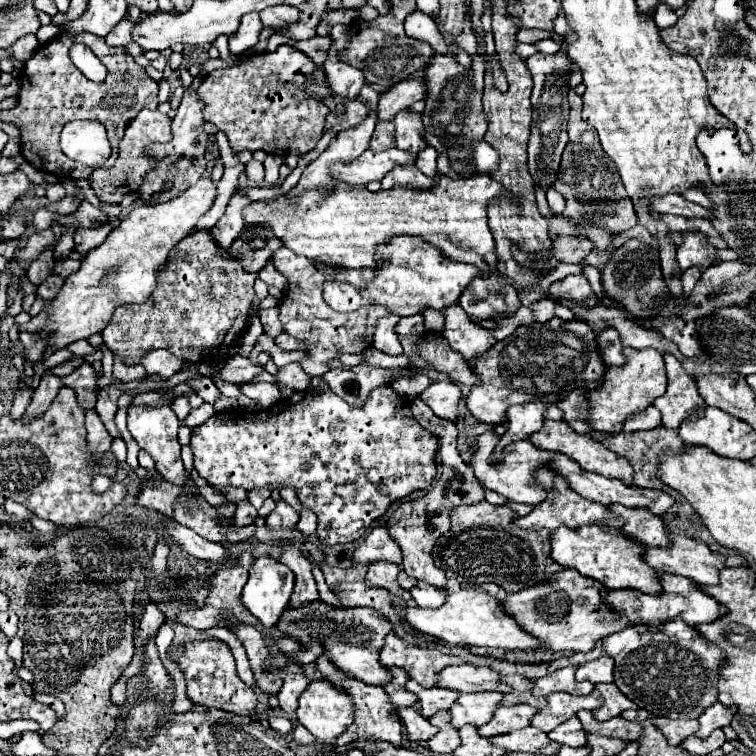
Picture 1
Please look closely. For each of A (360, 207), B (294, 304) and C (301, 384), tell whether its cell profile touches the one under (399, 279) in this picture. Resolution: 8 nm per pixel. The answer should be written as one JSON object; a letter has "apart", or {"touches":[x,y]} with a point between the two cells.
{"A":{"touches":[432,246]},"B":{"touches":[348,311]},"C":"apart"}

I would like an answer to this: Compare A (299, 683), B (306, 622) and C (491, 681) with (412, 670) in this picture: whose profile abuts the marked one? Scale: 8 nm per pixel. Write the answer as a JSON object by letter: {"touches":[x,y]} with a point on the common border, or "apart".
{"A":"apart","B":{"touches":[380,651]},"C":{"touches":[443,668]}}

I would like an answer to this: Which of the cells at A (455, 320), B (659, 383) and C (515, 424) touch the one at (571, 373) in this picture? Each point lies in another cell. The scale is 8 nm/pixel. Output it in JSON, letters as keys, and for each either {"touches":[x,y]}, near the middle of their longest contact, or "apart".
{"A":{"touches":[484,353]},"B":{"touches":[601,382]},"C":{"touches":[522,403]}}

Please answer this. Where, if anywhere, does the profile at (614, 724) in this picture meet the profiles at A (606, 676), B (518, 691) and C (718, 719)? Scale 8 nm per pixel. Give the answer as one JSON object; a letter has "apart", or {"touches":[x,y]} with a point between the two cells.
{"A":"apart","B":"apart","C":"apart"}

